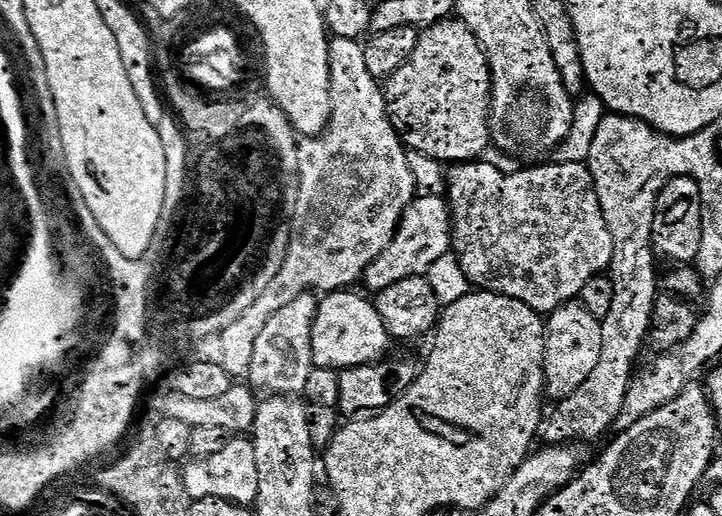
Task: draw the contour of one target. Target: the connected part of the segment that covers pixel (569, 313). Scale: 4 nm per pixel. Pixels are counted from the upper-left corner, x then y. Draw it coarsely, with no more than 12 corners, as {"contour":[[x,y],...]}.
{"contour":[[575,300],[544,323],[544,390],[575,393],[602,354],[601,321]]}

